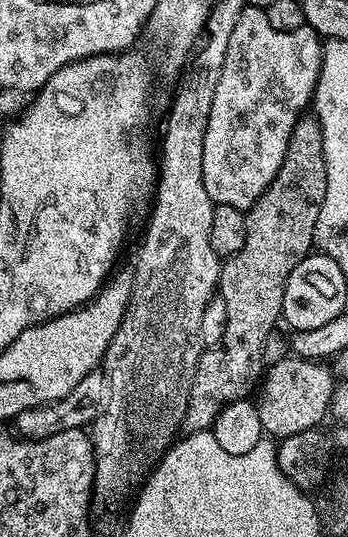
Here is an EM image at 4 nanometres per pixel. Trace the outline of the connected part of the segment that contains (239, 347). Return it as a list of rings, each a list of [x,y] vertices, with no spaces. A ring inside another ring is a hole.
[[[303,114],[292,129],[292,137],[288,149],[284,153],[284,161],[272,177],[272,185],[264,189],[261,197],[246,211],[246,236],[240,253],[221,264],[218,272],[217,294],[224,301],[224,310],[228,313],[228,321],[224,325],[224,337],[221,344],[203,350],[198,368],[192,381],[192,389],[188,397],[188,409],[184,424],[187,432],[208,431],[213,428],[214,418],[223,407],[235,403],[237,399],[247,398],[259,386],[264,374],[264,341],[275,330],[274,322],[281,320],[284,289],[289,274],[296,265],[311,254],[315,246],[314,230],[320,217],[321,206],[324,205],[325,190],[328,187],[328,169],[324,161],[324,145],[320,121],[313,114]]]

